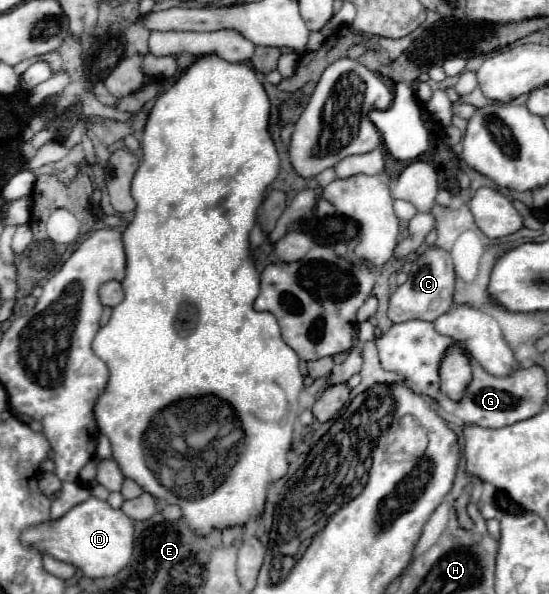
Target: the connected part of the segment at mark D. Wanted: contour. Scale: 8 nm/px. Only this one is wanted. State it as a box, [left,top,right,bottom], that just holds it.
[22,497,134,577]

